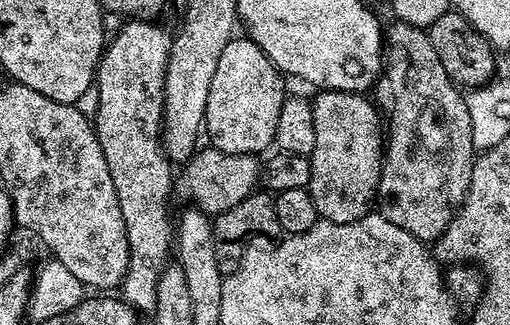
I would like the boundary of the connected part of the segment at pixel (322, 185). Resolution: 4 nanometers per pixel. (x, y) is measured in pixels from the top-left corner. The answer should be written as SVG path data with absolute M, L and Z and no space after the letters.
M337 89L320 91L311 98L314 111L314 151L310 158L312 170L307 191L314 199L317 214L325 221L354 223L362 219L373 208L377 200L377 189L382 160L382 129L376 109L367 96L358 93L339 93Z

